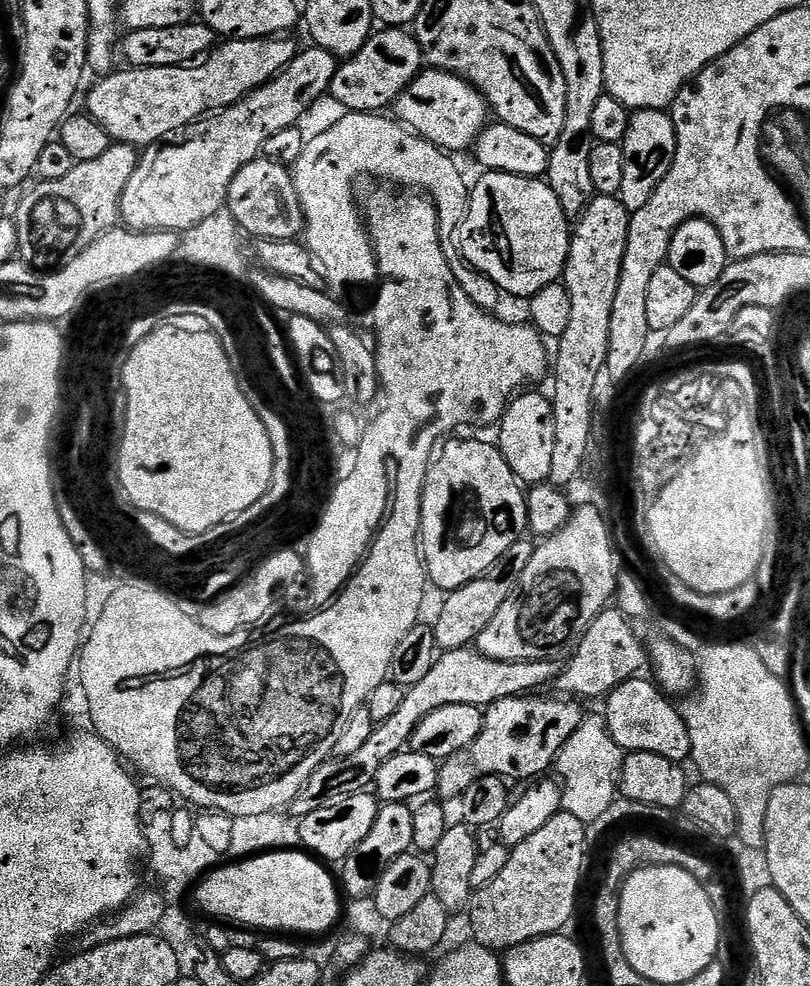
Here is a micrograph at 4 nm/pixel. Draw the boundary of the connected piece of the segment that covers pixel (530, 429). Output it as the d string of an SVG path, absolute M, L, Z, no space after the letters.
M525 390L512 397L504 409L504 417L498 421L500 440L498 447L506 458L510 470L524 486L548 483L550 465L554 454L555 427L552 401L540 390Z

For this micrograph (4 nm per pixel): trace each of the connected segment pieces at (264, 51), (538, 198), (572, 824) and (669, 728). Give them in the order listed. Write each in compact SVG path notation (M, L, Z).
M287 35L263 36L257 40L230 40L208 53L195 66L177 66L174 68L128 68L97 79L96 85L88 92L86 111L89 116L110 134L117 144L147 146L159 144L161 140L181 132L195 120L215 114L222 108L236 104L248 96L255 88L261 88L266 82L275 78L291 62L298 51L298 44L288 40Z
M485 171L483 175L484 177L482 177L477 184L473 183L470 188L468 213L466 214L464 225L460 231L460 249L465 258L467 258L469 266L471 268L476 268L483 276L493 280L493 282L499 286L501 293L508 295L509 292L512 296L530 298L534 294L538 294L538 290L542 290L546 286L557 283L564 275L564 267L568 261L568 241L570 239L569 217L564 215L564 211L558 202L558 198L554 194L554 190L543 179L530 176L515 176L514 174L506 174L505 172Z
M561 810L557 816L550 818L550 822L546 822L546 826L542 826L542 830L537 830L533 836L526 838L526 842L522 842L517 848L511 849L508 853L506 867L502 869L502 874L498 874L498 878L494 878L494 882L490 882L485 888L475 889L470 901L470 907L467 909L466 915L472 919L472 932L476 935L473 936L475 943L479 944L481 948L487 948L489 950L507 950L519 944L537 940L543 936L555 936L563 933L567 929L564 927L571 922L572 915L576 912L576 895L580 892L580 875L584 872L584 847L589 847L589 844L588 830L583 822L578 818L574 818L574 814Z
M644 679L627 680L608 693L608 705L605 706L604 712L602 711L603 719L606 721L607 739L609 736L618 747L624 748L625 753L645 752L677 762L687 761L691 757L692 747L683 711L677 705L675 708L672 705L675 703L661 692L651 679Z

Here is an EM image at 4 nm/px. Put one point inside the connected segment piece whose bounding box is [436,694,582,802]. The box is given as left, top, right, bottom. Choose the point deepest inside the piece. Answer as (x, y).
(521, 737)

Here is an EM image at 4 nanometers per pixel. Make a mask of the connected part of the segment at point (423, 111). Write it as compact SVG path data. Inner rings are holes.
M424 70L405 90L394 105L395 119L412 129L418 136L425 136L449 154L464 152L475 145L490 120L488 101L473 84L452 72Z

